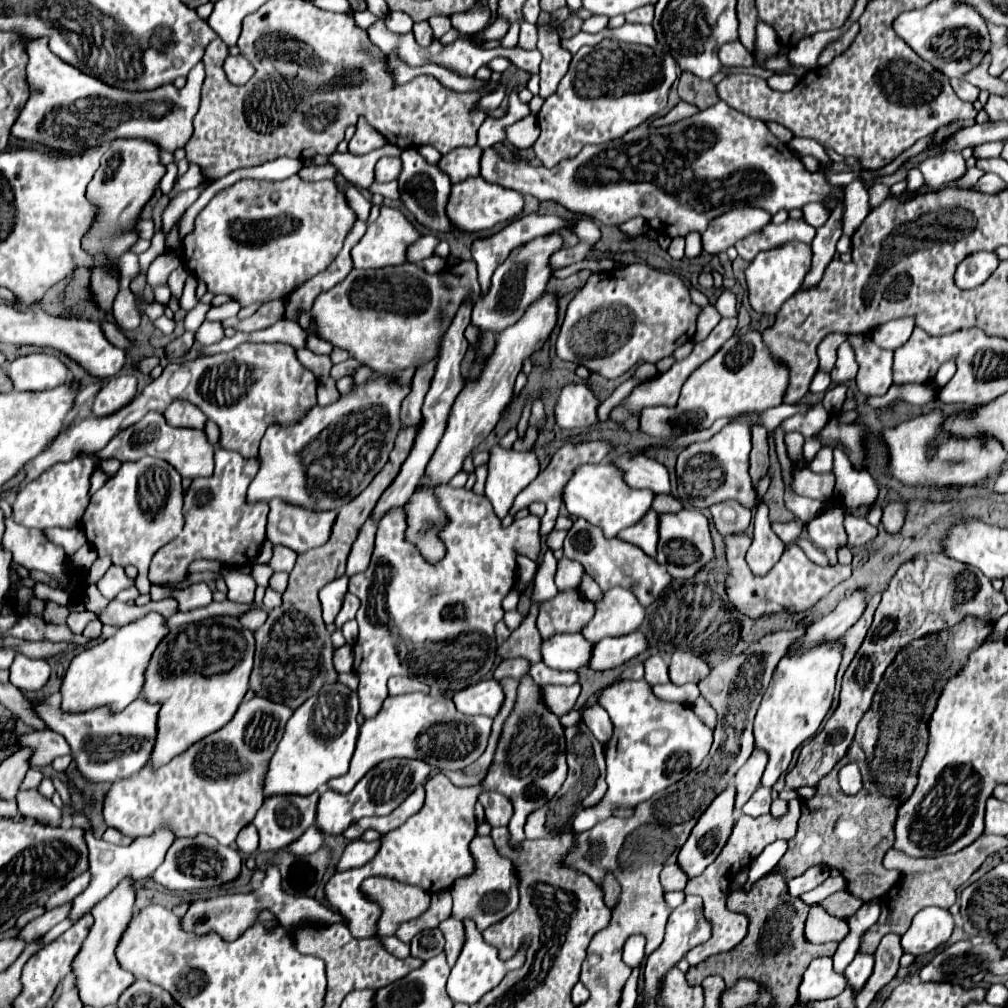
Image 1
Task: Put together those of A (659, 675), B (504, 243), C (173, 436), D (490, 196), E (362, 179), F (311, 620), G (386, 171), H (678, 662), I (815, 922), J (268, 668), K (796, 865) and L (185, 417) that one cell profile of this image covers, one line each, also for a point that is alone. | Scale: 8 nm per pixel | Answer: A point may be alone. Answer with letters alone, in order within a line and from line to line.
A
B
C
D
E
F J
G
H
I
K
L

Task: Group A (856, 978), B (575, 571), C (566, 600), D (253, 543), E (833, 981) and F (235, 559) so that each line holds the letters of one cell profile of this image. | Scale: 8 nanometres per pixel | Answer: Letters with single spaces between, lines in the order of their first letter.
A
B
C
D F
E

